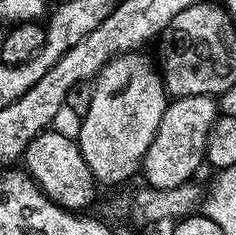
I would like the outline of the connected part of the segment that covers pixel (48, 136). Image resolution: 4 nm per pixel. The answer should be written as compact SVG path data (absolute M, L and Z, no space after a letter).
M45 130L28 144L22 157L23 167L32 181L38 185L57 204L69 210L88 210L96 200L98 182L86 166L86 158L82 158L82 150L76 145L75 139L64 132Z

